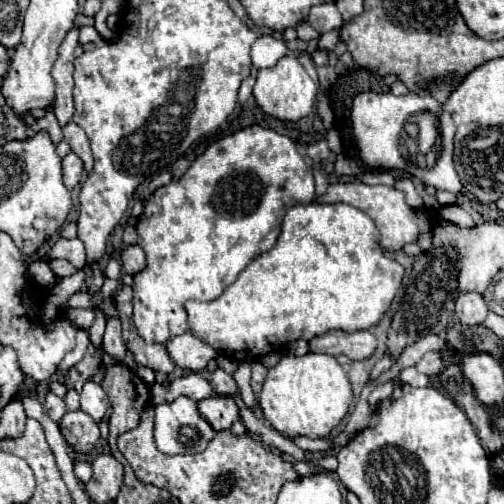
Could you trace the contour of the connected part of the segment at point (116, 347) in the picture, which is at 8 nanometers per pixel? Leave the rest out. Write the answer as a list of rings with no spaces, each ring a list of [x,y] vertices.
[[[117,317],[107,319],[107,329],[103,335],[103,349],[117,363],[123,363],[123,359],[127,355],[127,347],[125,347],[125,341],[121,339],[121,321]]]

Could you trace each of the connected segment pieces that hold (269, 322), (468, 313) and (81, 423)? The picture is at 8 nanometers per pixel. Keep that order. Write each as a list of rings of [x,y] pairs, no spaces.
[[[309,203],[291,207],[281,225],[281,235],[275,247],[255,257],[215,301],[187,301],[189,331],[203,343],[209,343],[219,355],[253,361],[281,345],[289,345],[297,339],[313,339],[329,329],[361,331],[377,325],[383,313],[389,309],[397,289],[401,287],[403,267],[387,259],[379,247],[379,231],[373,219],[347,203]]]
[[[463,293],[455,301],[455,315],[463,325],[479,325],[485,321],[489,309],[483,295]]]
[[[67,411],[59,423],[59,429],[75,453],[89,453],[99,441],[97,423],[83,411]]]

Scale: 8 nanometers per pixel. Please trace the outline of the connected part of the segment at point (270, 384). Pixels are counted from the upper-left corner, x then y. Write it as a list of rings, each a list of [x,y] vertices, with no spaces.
[[[307,353],[303,357],[285,355],[275,367],[269,369],[259,395],[259,405],[271,427],[287,439],[301,435],[315,439],[327,437],[339,425],[339,421],[349,411],[351,399],[353,393],[349,377],[337,359],[333,355]]]

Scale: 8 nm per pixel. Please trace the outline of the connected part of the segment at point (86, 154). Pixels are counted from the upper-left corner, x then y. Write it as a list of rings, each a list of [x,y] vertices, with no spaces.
[[[71,121],[63,127],[63,137],[71,145],[73,153],[81,157],[81,161],[85,163],[85,169],[89,173],[93,169],[93,155],[91,155],[91,149],[89,149],[89,141],[87,141],[85,131],[81,131],[81,127]]]

